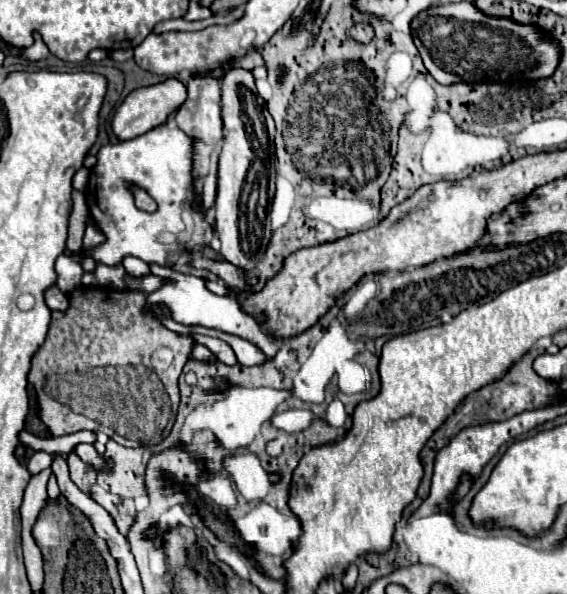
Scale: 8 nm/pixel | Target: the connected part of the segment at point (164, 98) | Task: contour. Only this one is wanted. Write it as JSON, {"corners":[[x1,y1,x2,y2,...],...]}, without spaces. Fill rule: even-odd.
{"corners":[[166,78,164,82,144,86,144,88,136,88,118,104,118,108,112,116,112,132,122,142,138,138,138,136,146,134,148,130,152,130,160,124,166,124,168,116,176,114,184,106,186,98,188,98,186,84,182,84,178,78]]}

